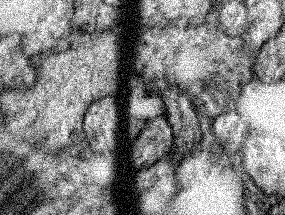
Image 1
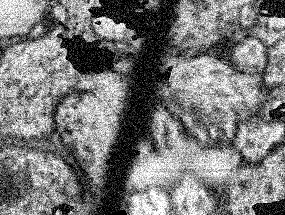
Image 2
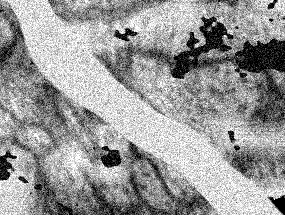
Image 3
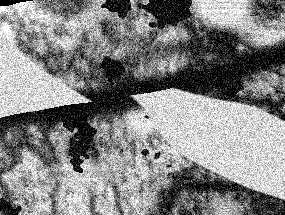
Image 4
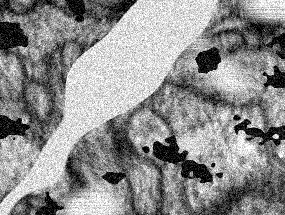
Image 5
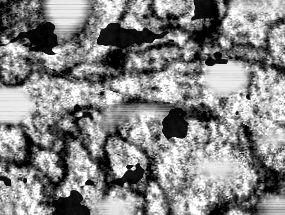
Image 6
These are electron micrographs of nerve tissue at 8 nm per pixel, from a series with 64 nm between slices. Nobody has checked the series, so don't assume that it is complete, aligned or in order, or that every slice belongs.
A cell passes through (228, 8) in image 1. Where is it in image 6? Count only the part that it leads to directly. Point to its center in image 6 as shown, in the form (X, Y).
(15, 68)

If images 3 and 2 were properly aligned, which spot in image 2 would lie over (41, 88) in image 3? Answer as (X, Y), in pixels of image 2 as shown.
(182, 94)

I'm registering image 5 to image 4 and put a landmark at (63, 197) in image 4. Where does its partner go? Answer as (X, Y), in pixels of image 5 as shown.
(140, 183)

